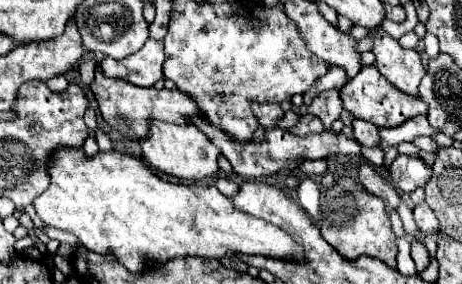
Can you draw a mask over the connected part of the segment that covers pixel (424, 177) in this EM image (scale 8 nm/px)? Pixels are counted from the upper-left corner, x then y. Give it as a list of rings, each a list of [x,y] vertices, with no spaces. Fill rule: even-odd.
[[[405,154],[397,156],[389,168],[393,186],[403,192],[413,192],[417,186],[425,186],[425,182],[429,182],[429,174],[433,174],[433,170],[421,158]]]

